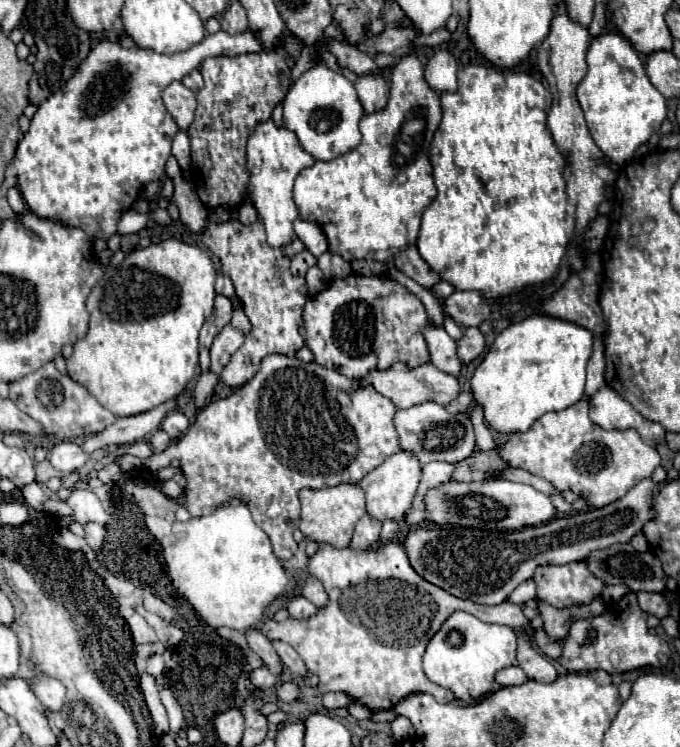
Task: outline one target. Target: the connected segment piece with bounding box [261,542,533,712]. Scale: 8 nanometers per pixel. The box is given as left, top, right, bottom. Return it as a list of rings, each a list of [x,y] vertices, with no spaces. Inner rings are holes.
[[[399,542],[379,544],[363,552],[321,544],[317,554],[309,558],[307,572],[325,586],[329,604],[319,608],[309,620],[287,618],[285,622],[275,622],[269,618],[261,626],[261,632],[297,650],[307,666],[307,676],[319,676],[317,688],[321,694],[345,692],[371,712],[389,710],[405,696],[419,692],[431,694],[437,702],[455,700],[449,690],[433,684],[421,668],[425,646],[455,610],[469,612],[481,622],[505,624],[521,634],[533,632],[531,622],[517,604],[501,602],[497,606],[481,606],[471,600],[461,600],[417,576]]]

